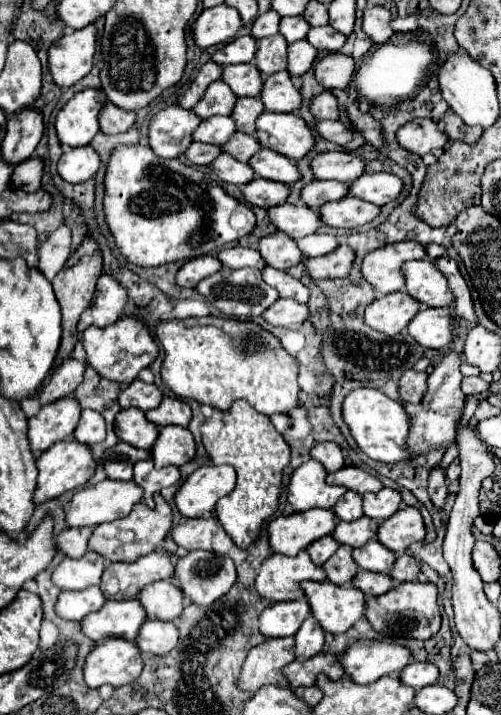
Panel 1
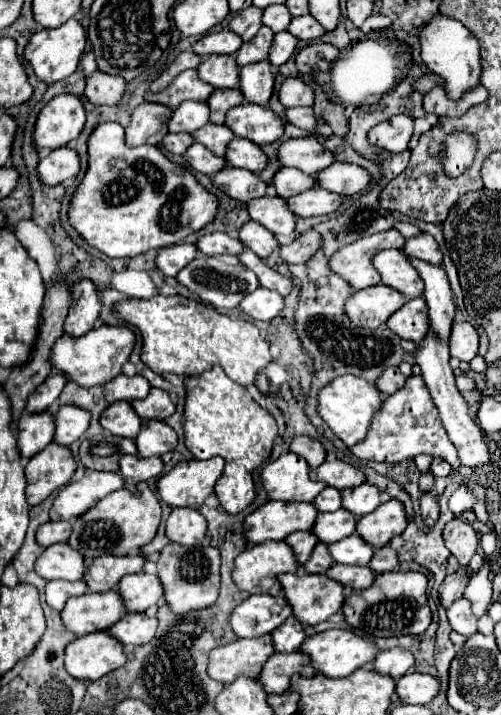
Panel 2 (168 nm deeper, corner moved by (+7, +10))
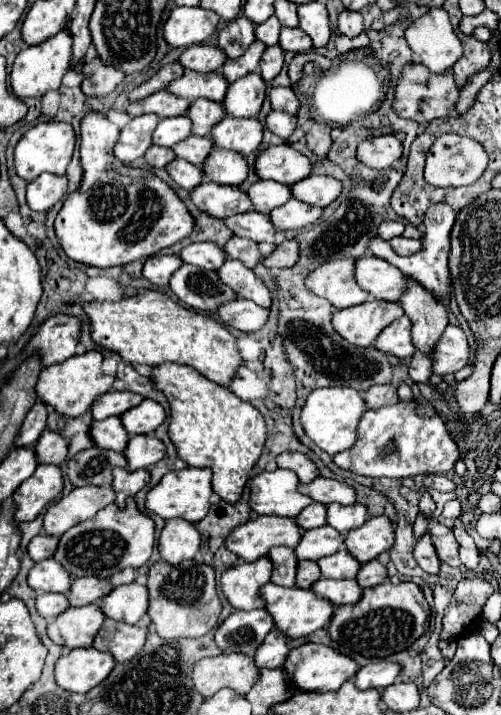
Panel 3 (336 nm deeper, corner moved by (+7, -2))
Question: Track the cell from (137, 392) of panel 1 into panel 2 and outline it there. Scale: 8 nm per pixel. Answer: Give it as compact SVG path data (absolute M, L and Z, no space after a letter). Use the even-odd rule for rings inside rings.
M118 374L114 380L104 384L104 396L110 404L118 402L118 400L126 400L126 402L142 400L148 396L148 390L150 390L150 382L140 374L136 374L132 378Z

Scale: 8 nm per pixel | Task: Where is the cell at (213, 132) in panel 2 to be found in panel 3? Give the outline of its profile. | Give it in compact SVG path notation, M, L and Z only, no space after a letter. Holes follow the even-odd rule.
M188 136L188 140L182 140L180 144L172 146L176 158L184 158L194 166L202 166L206 156L212 150L212 142L208 138L198 138L198 136Z

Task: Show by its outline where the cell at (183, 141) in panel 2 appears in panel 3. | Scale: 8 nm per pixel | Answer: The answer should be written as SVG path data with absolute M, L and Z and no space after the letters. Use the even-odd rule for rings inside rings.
M150 146L148 152L144 154L146 162L154 168L166 168L166 164L170 160L174 160L174 152L170 148L162 148L162 146Z

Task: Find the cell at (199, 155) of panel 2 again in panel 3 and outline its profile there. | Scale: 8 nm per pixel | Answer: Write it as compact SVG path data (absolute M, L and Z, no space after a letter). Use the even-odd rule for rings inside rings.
M172 160L168 166L166 166L170 178L180 186L180 188L186 188L186 190L194 190L200 182L202 182L202 170L192 166L190 162L186 160Z

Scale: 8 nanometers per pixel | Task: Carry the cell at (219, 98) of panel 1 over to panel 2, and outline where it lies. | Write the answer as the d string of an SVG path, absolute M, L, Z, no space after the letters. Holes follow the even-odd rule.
M188 70L188 72L182 72L180 76L176 76L176 80L164 92L158 92L158 94L150 96L150 100L152 98L168 98L166 102L160 102L160 104L166 104L166 106L170 106L174 110L186 100L202 100L202 102L206 102L212 92L214 92L212 86L204 84L196 76L196 70Z

